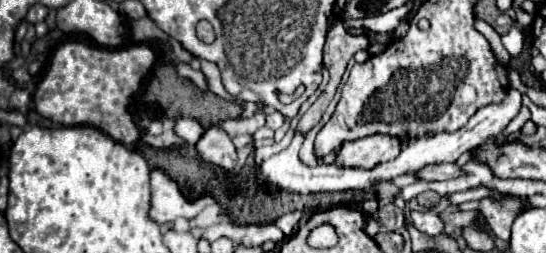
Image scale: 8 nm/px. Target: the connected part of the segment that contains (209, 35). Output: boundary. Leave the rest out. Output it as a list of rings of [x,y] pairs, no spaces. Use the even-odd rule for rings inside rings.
[[[201,20],[201,22],[197,24],[197,38],[199,38],[201,42],[205,42],[205,44],[211,44],[211,42],[215,40],[213,28],[211,28],[211,24],[209,24],[207,20]]]

